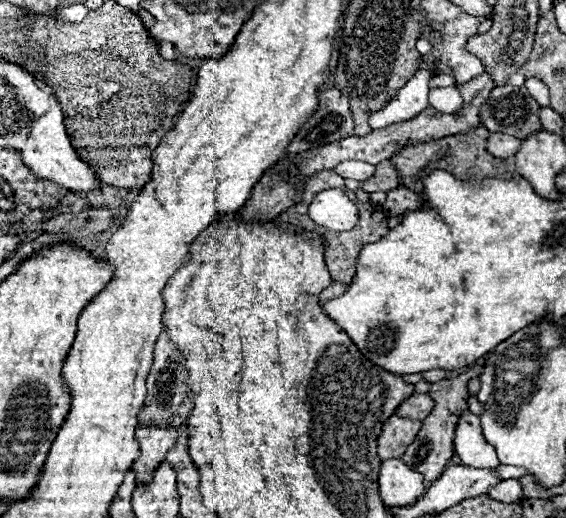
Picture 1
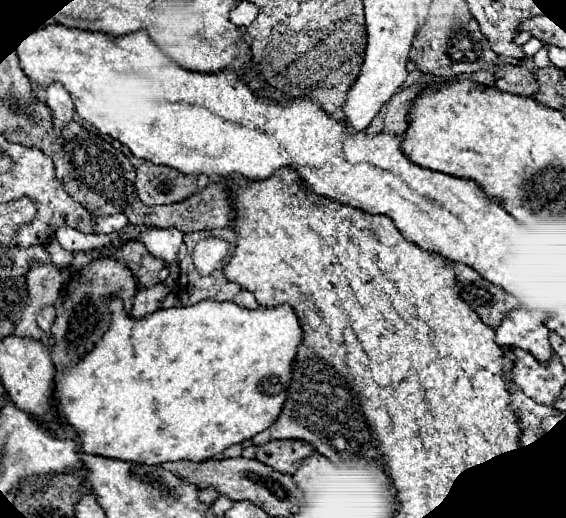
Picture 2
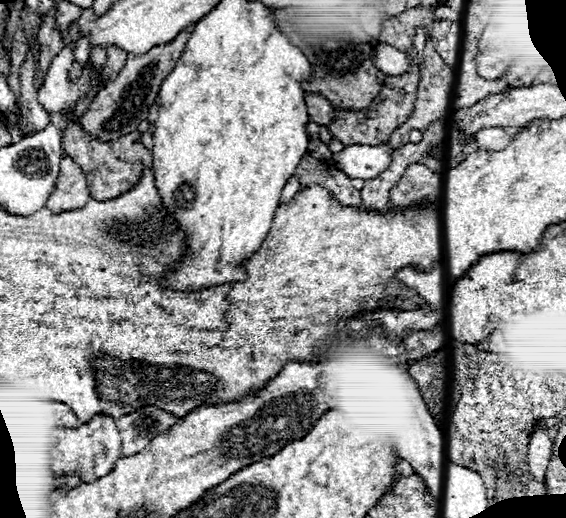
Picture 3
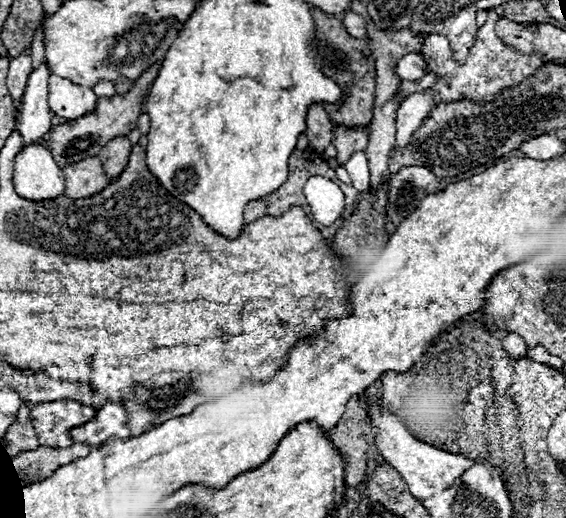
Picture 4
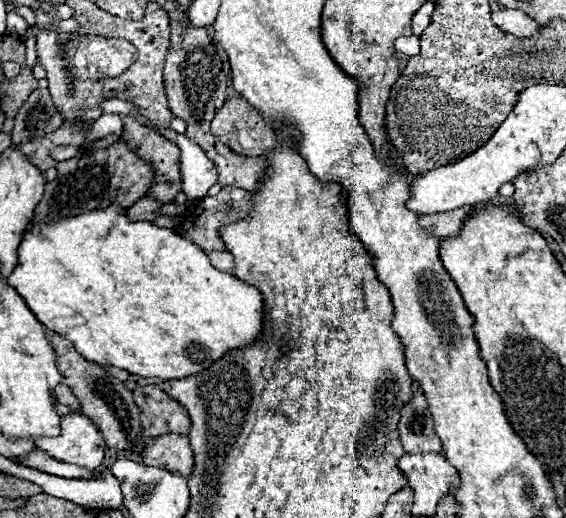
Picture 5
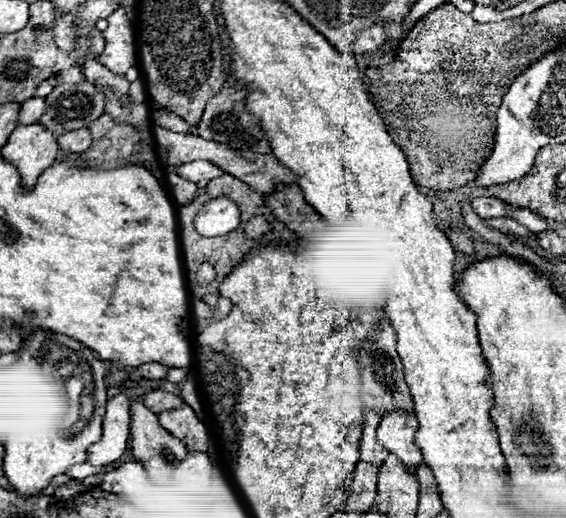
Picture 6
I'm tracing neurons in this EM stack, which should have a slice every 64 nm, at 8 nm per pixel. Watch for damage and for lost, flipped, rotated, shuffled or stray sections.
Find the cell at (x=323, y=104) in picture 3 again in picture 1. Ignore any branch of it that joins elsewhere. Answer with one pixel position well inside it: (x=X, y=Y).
(x=400, y=201)

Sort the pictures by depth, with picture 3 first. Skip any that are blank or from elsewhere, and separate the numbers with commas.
3, 5, 2, 4, 1, 6

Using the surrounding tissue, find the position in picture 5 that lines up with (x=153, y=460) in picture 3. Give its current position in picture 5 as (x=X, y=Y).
(x=456, y=432)

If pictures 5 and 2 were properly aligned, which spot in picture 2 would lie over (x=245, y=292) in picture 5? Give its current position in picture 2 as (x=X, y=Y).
(x=275, y=309)

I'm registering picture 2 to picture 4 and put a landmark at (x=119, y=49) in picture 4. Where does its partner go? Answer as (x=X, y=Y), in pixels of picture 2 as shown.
(x=185, y=507)

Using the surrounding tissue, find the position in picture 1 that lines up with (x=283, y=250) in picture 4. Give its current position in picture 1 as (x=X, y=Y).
(x=291, y=257)

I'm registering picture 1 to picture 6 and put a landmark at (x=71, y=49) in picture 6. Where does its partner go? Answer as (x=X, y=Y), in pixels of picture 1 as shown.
(x=513, y=53)

